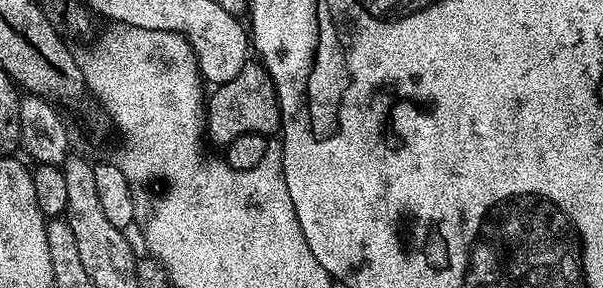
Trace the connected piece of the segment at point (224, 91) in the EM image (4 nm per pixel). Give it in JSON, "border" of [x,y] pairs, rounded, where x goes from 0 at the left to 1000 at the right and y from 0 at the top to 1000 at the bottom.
{"border":[[[408,219],[383,274],[383,288],[358,299],[353,326],[347,323],[340,389],[340,465],[345,500],[371,510],[383,497],[383,483],[396,483],[396,469],[411,462],[458,465],[466,441],[466,375],[459,354],[459,319],[453,278],[438,222]]]}

